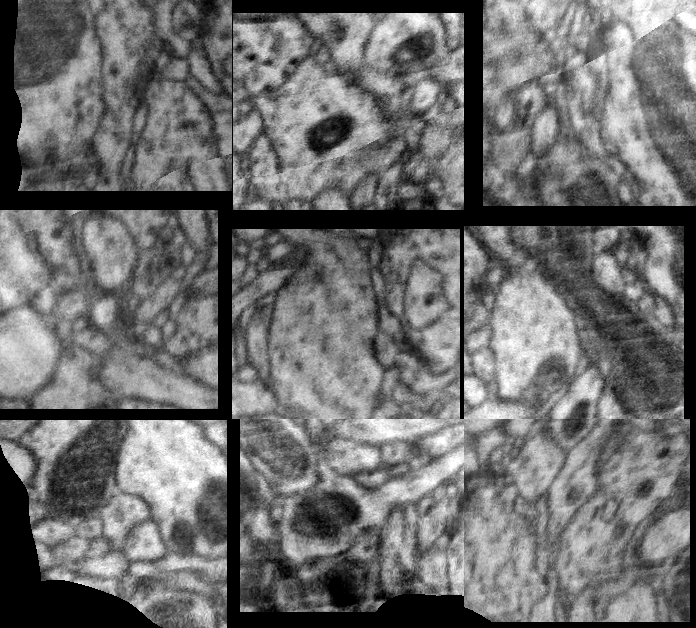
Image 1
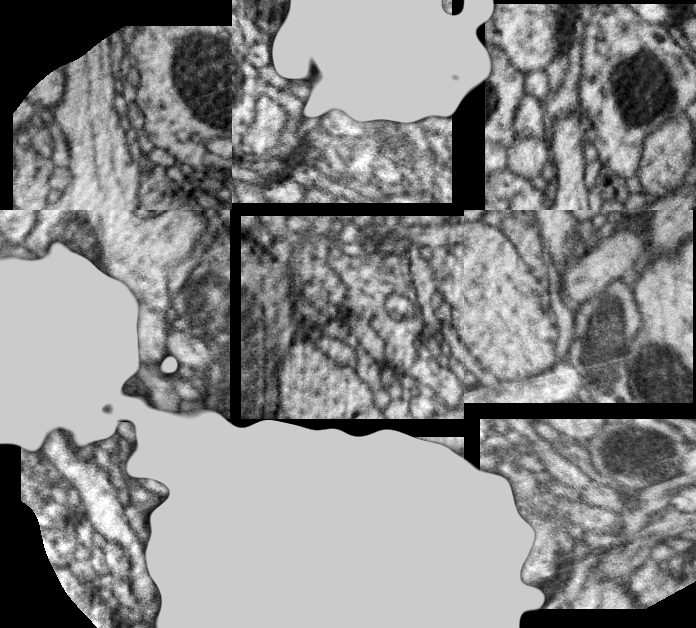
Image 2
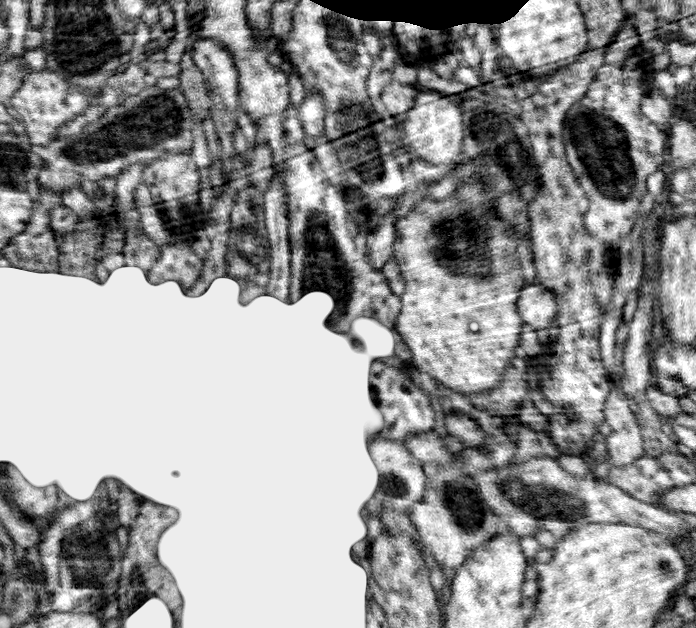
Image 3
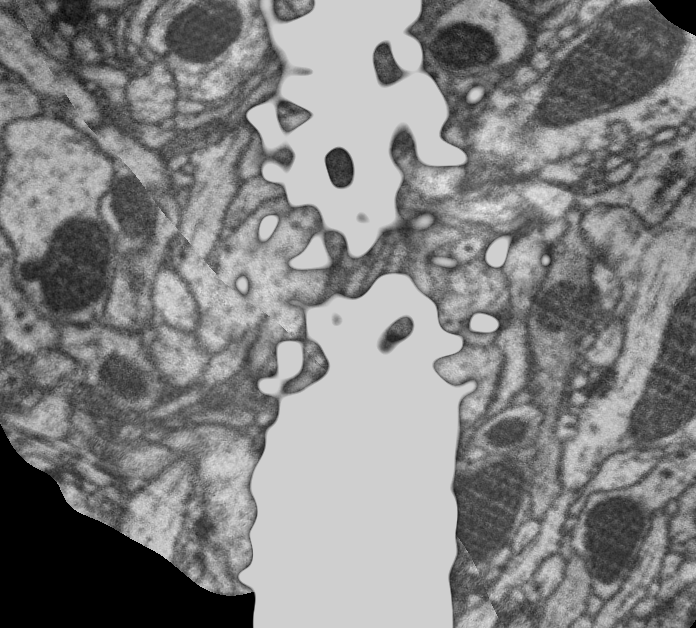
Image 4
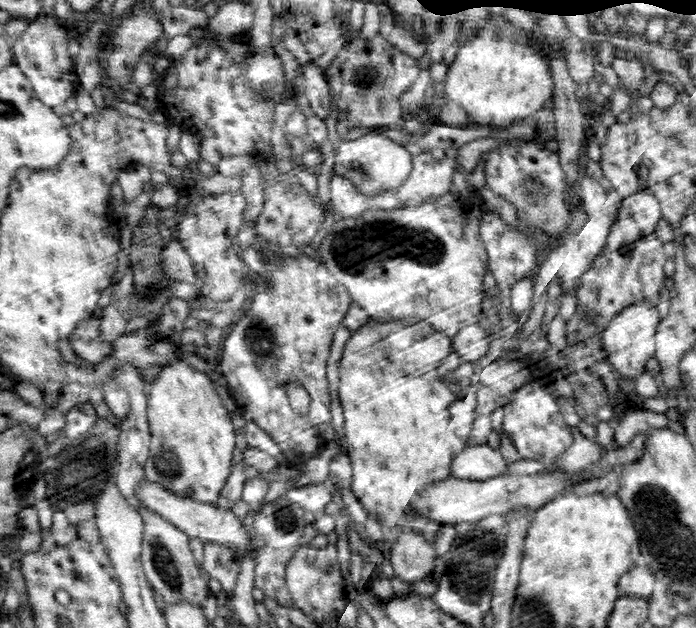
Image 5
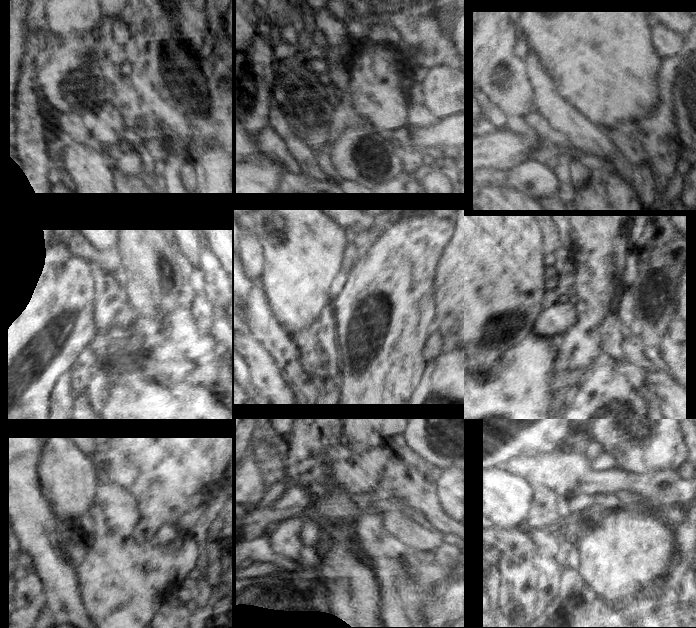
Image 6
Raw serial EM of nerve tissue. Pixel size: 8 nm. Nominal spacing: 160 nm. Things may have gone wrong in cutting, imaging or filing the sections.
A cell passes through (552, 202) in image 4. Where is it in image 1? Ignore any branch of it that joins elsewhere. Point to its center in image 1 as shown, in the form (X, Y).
(545, 131)

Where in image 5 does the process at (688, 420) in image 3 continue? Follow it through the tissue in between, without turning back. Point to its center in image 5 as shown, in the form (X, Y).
(676, 505)

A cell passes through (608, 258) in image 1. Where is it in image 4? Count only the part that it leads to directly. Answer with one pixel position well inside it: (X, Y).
(608, 344)

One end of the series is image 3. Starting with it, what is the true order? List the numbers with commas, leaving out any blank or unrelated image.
3, 6, 5, 1, 2, 4

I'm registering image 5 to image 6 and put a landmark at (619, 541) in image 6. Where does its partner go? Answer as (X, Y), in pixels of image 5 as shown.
(484, 95)

